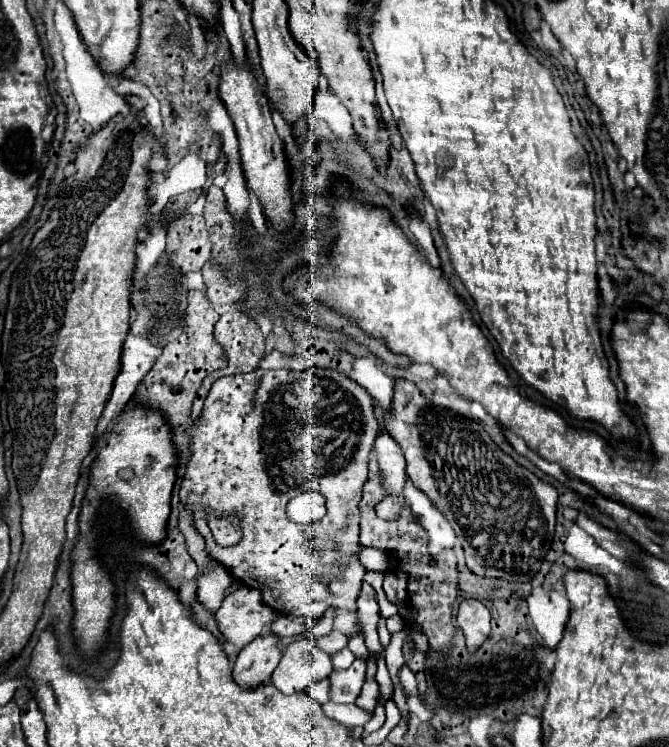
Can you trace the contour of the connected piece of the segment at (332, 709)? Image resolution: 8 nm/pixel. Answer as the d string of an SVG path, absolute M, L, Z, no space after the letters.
M326 702L326 704L322 704L322 710L324 710L324 714L330 720L334 720L334 722L346 726L346 728L350 728L350 726L364 726L372 718L372 714L368 714L366 710L358 708L356 704Z

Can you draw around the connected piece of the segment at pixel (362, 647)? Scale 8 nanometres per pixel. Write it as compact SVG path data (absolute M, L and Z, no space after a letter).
M354 636L354 638L348 642L348 648L350 648L352 654L354 654L356 658L360 658L360 660L368 660L368 658L370 658L370 652L368 652L368 648L366 648L366 644L364 644L364 636Z

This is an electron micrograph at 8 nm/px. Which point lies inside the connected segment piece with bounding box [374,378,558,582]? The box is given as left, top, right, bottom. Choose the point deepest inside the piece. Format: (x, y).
(504, 516)

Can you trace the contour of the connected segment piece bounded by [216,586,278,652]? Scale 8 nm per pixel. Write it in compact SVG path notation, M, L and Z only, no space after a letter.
M242 586L234 594L226 596L220 610L216 612L218 628L226 642L234 644L236 652L248 646L276 618L278 614L262 602L260 592L248 586Z

